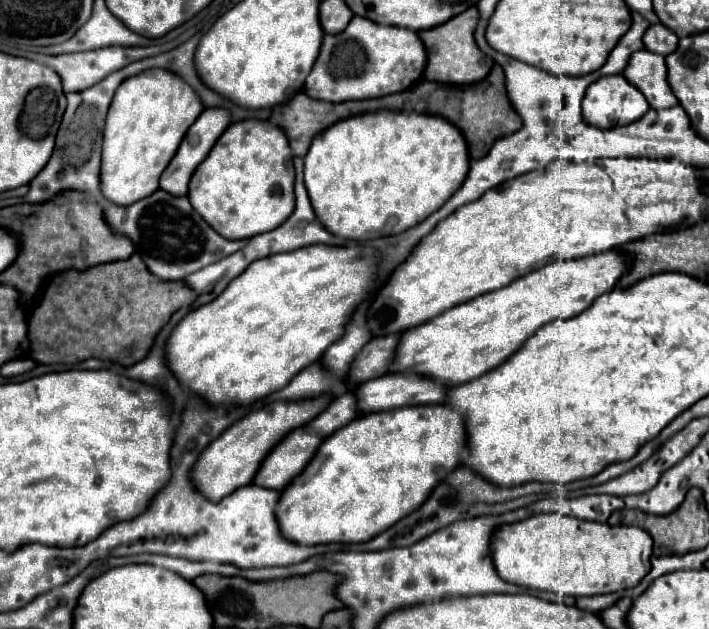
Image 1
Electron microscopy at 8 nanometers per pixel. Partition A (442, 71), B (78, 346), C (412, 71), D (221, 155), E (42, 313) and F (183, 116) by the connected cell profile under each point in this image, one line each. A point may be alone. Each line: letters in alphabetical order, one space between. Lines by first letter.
A
B E
C
D
F

